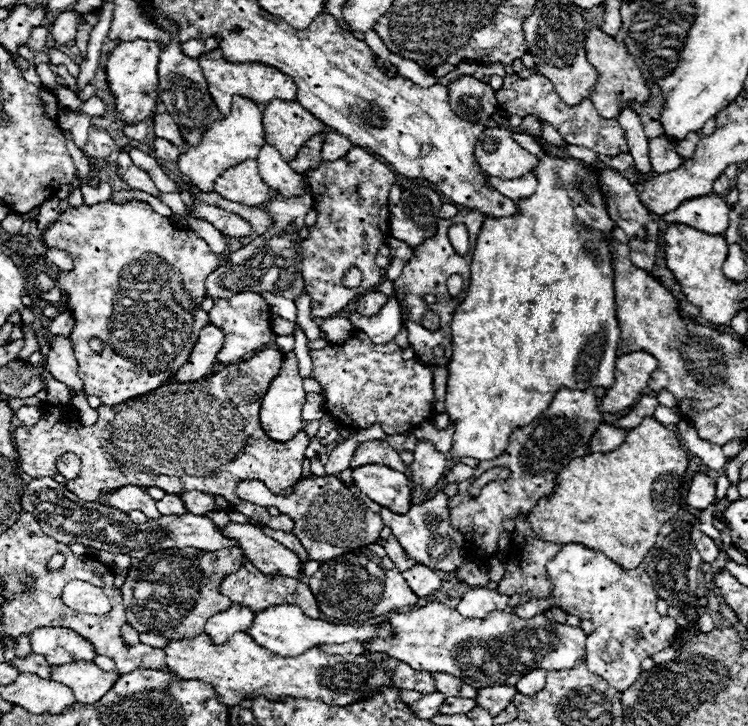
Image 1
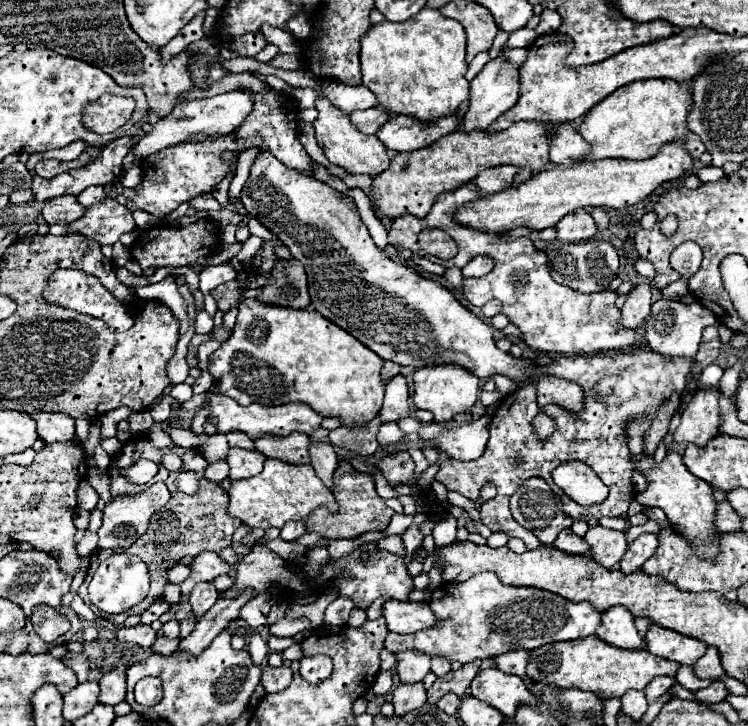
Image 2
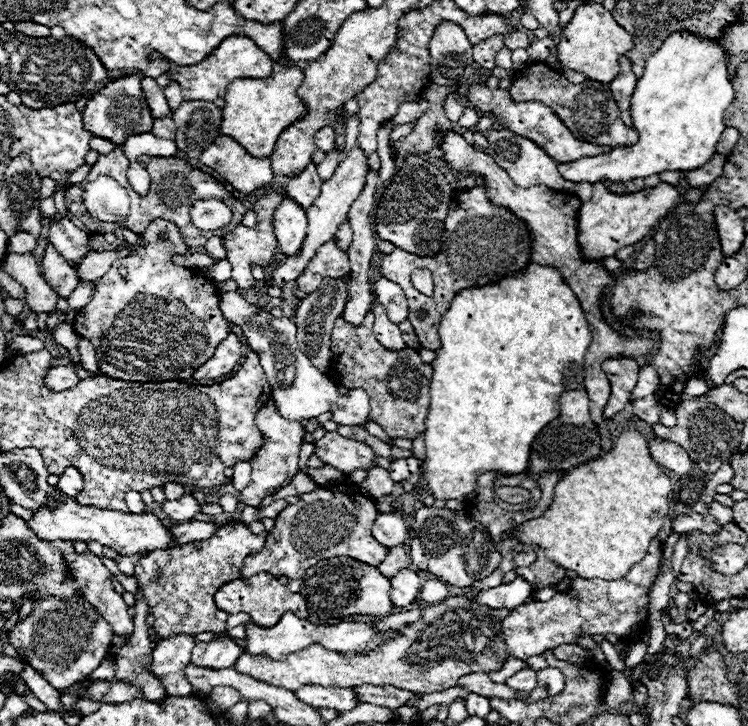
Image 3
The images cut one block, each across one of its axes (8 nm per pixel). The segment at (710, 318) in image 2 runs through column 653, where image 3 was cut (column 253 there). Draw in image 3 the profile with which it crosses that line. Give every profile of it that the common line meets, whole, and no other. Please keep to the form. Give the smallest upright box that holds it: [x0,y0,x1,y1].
[220,292,370,426]

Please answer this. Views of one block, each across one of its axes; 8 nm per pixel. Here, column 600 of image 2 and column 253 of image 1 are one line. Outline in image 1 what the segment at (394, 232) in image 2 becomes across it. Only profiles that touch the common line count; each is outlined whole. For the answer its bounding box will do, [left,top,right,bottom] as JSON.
[210,292,272,364]

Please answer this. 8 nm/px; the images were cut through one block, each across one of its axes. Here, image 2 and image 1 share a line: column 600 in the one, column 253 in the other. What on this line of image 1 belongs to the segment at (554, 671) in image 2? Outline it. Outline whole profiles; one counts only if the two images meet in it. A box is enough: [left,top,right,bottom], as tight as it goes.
[164,632,392,706]

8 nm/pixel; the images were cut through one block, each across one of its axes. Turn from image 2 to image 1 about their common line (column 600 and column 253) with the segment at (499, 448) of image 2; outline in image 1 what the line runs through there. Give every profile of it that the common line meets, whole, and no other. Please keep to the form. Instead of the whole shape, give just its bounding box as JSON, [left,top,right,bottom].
[14,348,310,532]

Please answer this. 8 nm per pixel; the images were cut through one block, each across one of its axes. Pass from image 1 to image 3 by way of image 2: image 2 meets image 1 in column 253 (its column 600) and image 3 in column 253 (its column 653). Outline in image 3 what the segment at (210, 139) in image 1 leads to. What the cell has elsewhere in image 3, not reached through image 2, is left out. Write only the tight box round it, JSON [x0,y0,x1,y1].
[220,62,306,158]

